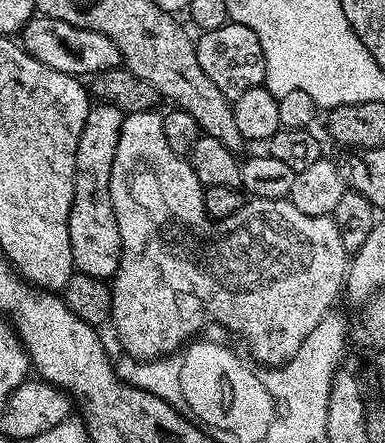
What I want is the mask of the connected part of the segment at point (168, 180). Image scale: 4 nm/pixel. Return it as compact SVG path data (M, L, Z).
M159 110L125 115L118 137L118 149L114 153L114 169L110 173L110 197L120 234L120 264L110 280L112 289L110 327L116 330L116 335L124 346L123 354L132 355L136 359L150 360L166 356L175 352L181 345L187 344L199 327L204 327L207 323L217 323L220 327L229 327L230 330L237 331L248 342L248 347L258 362L265 363L268 367L283 368L288 360L294 357L294 353L298 353L302 341L310 337L310 329L314 329L314 325L318 325L318 321L322 321L324 316L335 308L332 306L335 305L340 290L346 287L350 252L342 245L342 233L338 233L338 225L332 220L331 215L310 217L294 209L294 205L288 199L249 198L232 216L213 221L204 208L204 191L204 184L198 181L187 158L174 153L174 149L166 145L164 117Z

